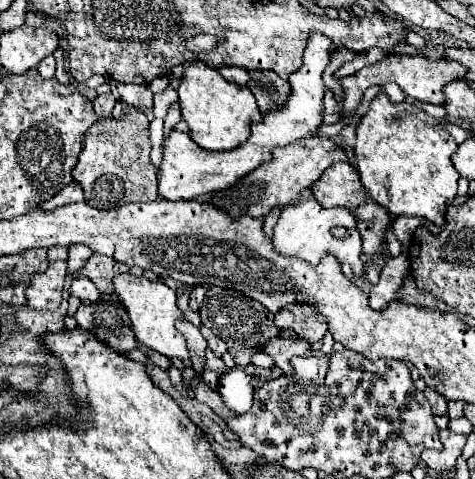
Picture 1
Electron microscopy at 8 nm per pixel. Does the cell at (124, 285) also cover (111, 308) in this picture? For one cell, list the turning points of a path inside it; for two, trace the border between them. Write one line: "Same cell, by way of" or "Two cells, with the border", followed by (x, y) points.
Two cells, with the border (114, 294), (123, 302), (129, 314), (135, 337), (138, 337), (141, 347)

